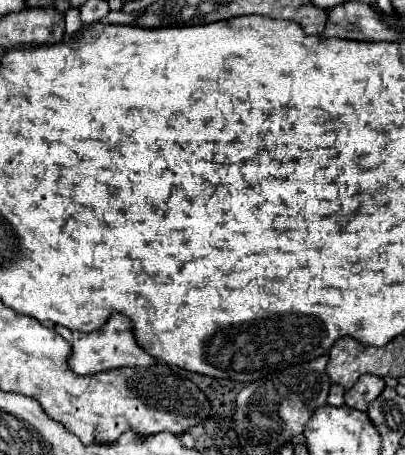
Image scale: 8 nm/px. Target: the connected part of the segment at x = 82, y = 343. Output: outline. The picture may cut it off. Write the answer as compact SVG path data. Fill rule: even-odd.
M111 315L109 321L93 333L73 331L73 337L75 337L75 341L73 341L73 355L69 359L69 367L77 375L95 375L101 371L117 369L117 367L153 367L153 365L157 365L157 359L153 359L153 355L149 355L137 343L137 337L133 335L133 323L129 323L129 319L125 319L125 315Z

